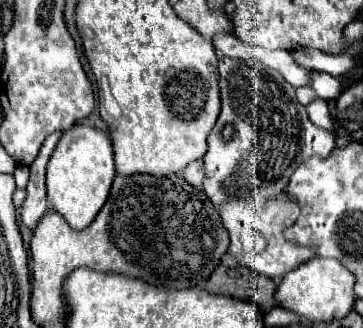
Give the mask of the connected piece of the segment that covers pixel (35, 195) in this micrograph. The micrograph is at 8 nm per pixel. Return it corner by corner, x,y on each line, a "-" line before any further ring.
62,131
52,133
44,141
36,161
30,165
30,181
28,181
28,187
26,187
28,195
26,195
26,201
20,209
22,223
30,229
36,227
36,223
40,221
40,217
46,213
46,207
48,207
48,199
46,199
46,163
48,163
48,159
50,159
50,155
52,155
60,137
62,137

